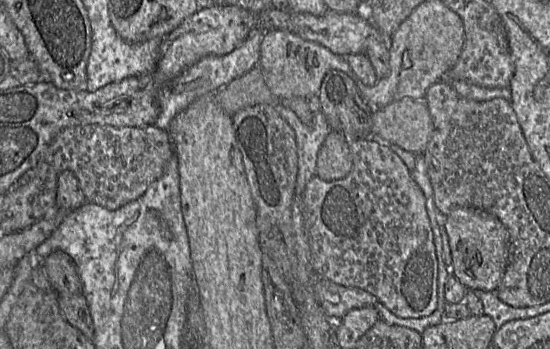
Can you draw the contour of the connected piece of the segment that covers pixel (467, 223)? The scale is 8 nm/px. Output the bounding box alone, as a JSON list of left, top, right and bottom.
[445,207,509,291]

